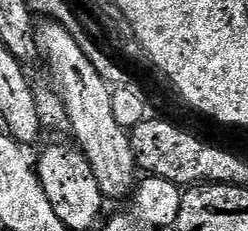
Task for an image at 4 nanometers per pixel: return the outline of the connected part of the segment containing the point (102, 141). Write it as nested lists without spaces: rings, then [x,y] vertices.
[[[43,19],[37,25],[37,39],[44,52],[46,48],[46,60],[54,71],[53,79],[71,120],[69,131],[74,134],[77,147],[88,158],[88,166],[92,166],[92,174],[96,174],[96,182],[100,182],[103,197],[107,201],[125,201],[136,187],[140,169],[132,150],[130,132],[122,129],[122,124],[114,113],[114,100],[110,97],[111,85],[100,78],[96,66],[92,66],[84,50],[76,46],[76,38],[72,38],[72,34],[68,34],[68,30],[64,30],[64,26],[55,20]]]

